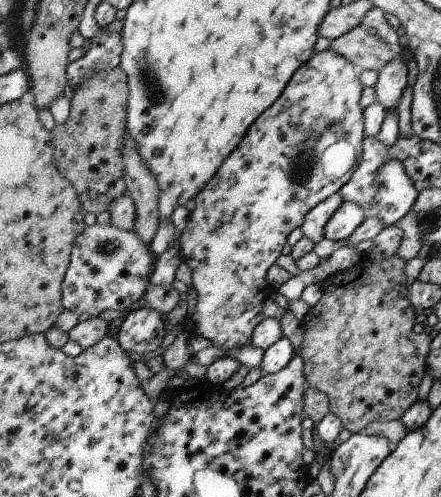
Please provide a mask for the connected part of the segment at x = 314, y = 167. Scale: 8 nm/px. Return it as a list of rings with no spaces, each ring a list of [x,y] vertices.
[[[331,48],[314,54],[311,61],[302,66],[291,79],[287,89],[283,91],[284,98],[280,98],[280,102],[276,102],[276,106],[272,106],[272,110],[268,110],[268,114],[264,114],[264,118],[260,118],[260,122],[256,122],[256,126],[252,126],[252,130],[248,130],[248,138],[244,138],[244,142],[240,142],[240,146],[230,154],[228,162],[224,162],[220,166],[215,177],[203,187],[199,195],[194,197],[197,207],[190,216],[189,224],[182,232],[179,246],[181,247],[183,262],[192,269],[191,288],[194,290],[194,294],[191,301],[194,302],[195,308],[189,314],[190,322],[194,324],[195,336],[202,336],[210,340],[211,346],[228,351],[229,349],[252,345],[251,337],[254,328],[263,320],[260,312],[262,312],[262,300],[264,298],[260,294],[262,294],[262,288],[266,286],[266,272],[282,255],[282,249],[287,244],[291,232],[296,228],[301,228],[307,215],[320,202],[326,201],[338,193],[354,177],[362,155],[364,130],[362,130],[362,108],[358,104],[363,84],[360,84],[352,66],[347,59],[336,54]]]

